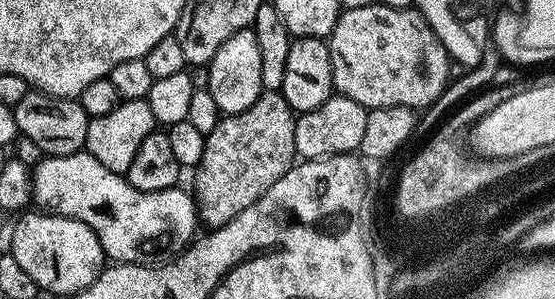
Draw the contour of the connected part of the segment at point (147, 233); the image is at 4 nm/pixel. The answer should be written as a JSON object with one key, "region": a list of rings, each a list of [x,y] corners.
{"region":[[[85,151],[63,157],[43,156],[32,169],[32,201],[41,212],[56,217],[71,217],[74,221],[84,223],[98,237],[103,254],[114,263],[141,262],[142,253],[152,252],[154,244],[164,240],[169,233],[174,233],[178,247],[189,246],[195,236],[196,206],[187,190],[185,193],[182,187],[175,187],[151,193],[140,191],[132,187],[123,174],[108,171],[108,167],[96,163],[94,156]]]}

